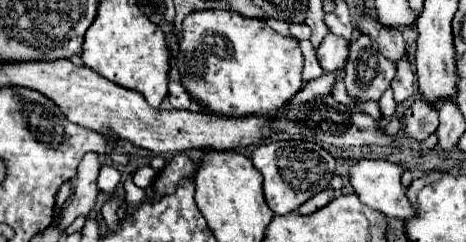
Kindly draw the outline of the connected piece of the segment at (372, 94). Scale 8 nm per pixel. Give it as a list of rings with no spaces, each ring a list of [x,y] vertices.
[[[360,34],[352,46],[346,62],[344,84],[352,98],[356,100],[380,100],[396,74],[396,64],[376,48],[376,42]]]

